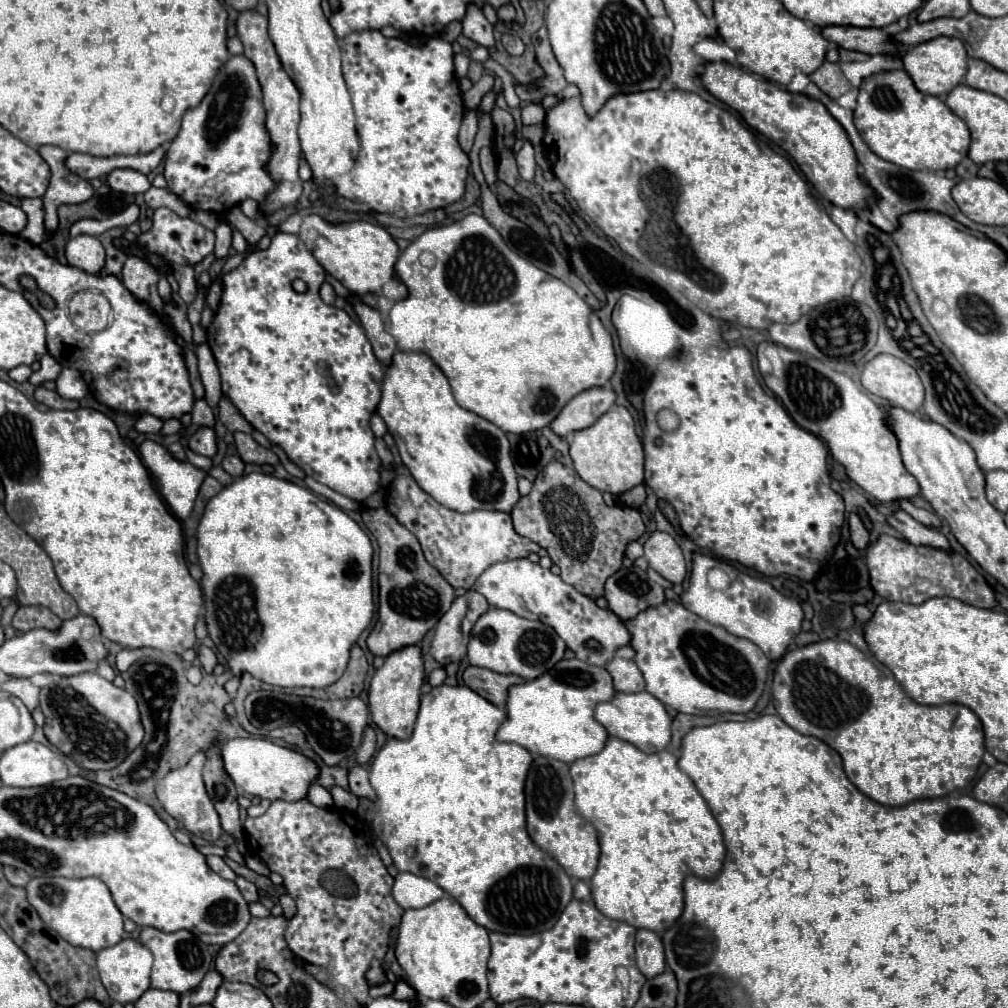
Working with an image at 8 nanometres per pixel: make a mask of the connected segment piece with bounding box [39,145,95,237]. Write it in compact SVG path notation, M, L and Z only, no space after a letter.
M41 145L39 155L47 161L47 165L51 169L49 187L47 187L45 195L41 197L43 199L43 211L45 211L45 235L51 237L59 227L57 207L62 204L83 203L95 191L85 179L67 171L65 157L69 153L65 149L53 147L53 145Z

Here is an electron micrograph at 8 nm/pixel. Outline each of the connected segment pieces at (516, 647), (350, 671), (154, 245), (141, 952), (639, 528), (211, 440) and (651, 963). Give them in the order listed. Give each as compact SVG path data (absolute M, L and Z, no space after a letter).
M491 607L479 617L479 621L471 629L467 661L475 667L485 667L495 673L513 673L529 681L553 669L563 659L565 649L565 643L549 625L541 621L523 619L505 609Z
M355 645L351 649L351 661L349 661L349 667L343 673L343 677L335 685L329 685L321 691L331 691L331 697L357 697L363 691L367 667L369 665L367 665L363 649L359 645Z
M159 207L153 215L153 227L149 231L141 233L137 237L137 243L141 243L147 251L165 257L173 265L183 265L183 261L189 265L197 265L203 257L213 253L215 235L211 229L203 227L201 223L195 223L189 217L179 217L177 213L173 213L167 207Z
M131 937L119 941L113 947L105 947L97 953L97 969L99 969L101 981L103 981L109 997L113 1001L119 1001L121 1005L135 1003L149 989L151 965L153 965L151 951L145 945L141 945L137 939L131 939Z
M551 461L537 475L531 493L527 497L521 497L515 503L515 509L511 511L511 515L513 515L513 525L515 525L517 533L521 533L523 537L529 537L539 547L547 549L551 561L555 565L559 565L559 569L561 569L561 579L565 583L569 583L569 585L581 581L579 587L585 587L585 589L579 589L579 591L585 593L587 597L591 597L593 601L597 601L599 597L603 597L603 583L607 581L607 577L619 571L629 541L639 539L643 535L643 531L645 531L641 515L635 509L631 509L631 519L629 519L625 507L621 507L621 505L607 507L603 503L603 497L601 497L601 493L597 489L589 487L575 473L573 467L567 467L567 465L559 463L559 461Z
M199 427L191 437L189 437L189 447L191 451L205 455L205 457L213 457L217 453L217 439L215 439L215 431L211 427Z
M639 929L635 949L637 967L647 979L653 979L665 971L665 949L661 937L655 931Z

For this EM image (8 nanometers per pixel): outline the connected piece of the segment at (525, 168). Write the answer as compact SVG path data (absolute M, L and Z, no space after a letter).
M525 141L521 151L517 153L517 167L519 167L519 175L525 181L531 181L535 175L535 157L533 157L533 145L531 141Z

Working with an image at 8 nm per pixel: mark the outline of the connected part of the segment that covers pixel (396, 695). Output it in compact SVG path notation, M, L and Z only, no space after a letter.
M405 647L397 653L391 653L383 667L375 671L369 685L369 713L371 721L387 735L395 739L409 739L413 733L413 725L419 711L421 685L425 679L423 659L419 647Z

